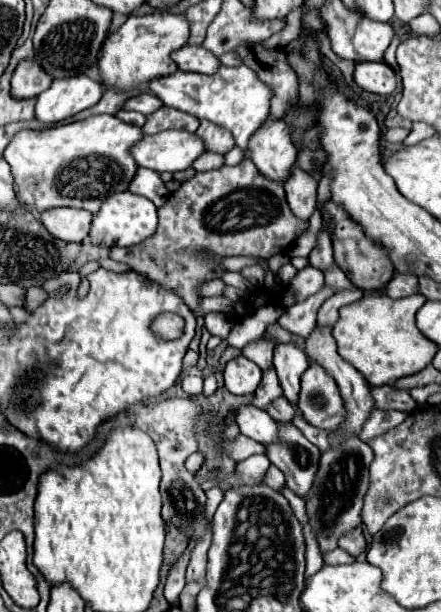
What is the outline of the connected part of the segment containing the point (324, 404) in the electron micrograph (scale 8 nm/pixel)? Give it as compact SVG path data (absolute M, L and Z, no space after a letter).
M311 363L301 377L297 409L311 425L327 431L335 431L345 417L343 399L333 377L317 363Z

